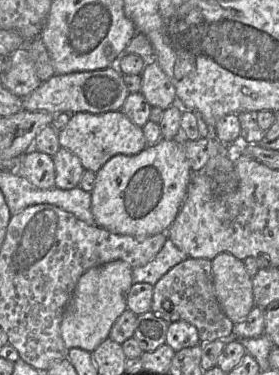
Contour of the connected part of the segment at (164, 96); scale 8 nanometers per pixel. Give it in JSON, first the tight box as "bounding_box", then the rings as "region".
{"bounding_box":[140,60,176,110],"region":[[[155,60],[147,61],[142,73],[140,93],[152,107],[166,110],[176,100],[176,89]]]}

